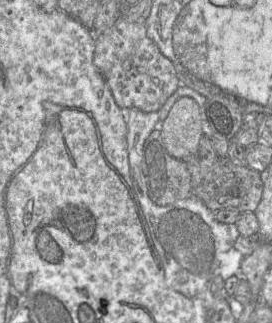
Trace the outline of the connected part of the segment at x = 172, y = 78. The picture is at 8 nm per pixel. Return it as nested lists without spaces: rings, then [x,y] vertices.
[[[120,17],[113,26],[97,35],[93,64],[103,77],[120,109],[135,108],[145,113],[158,112],[181,85],[174,64],[147,35],[144,23]]]

